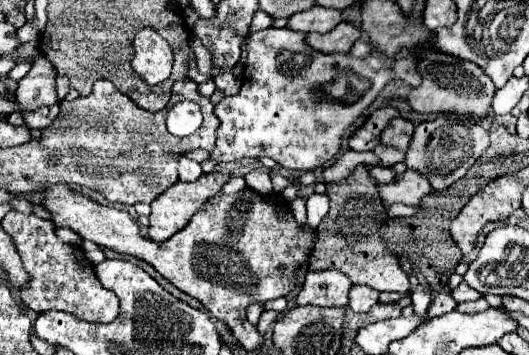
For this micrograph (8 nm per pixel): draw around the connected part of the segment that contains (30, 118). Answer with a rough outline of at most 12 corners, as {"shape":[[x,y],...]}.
{"shape":[[45,105],[35,111],[23,111],[31,129],[45,129],[53,123],[59,105]]}

